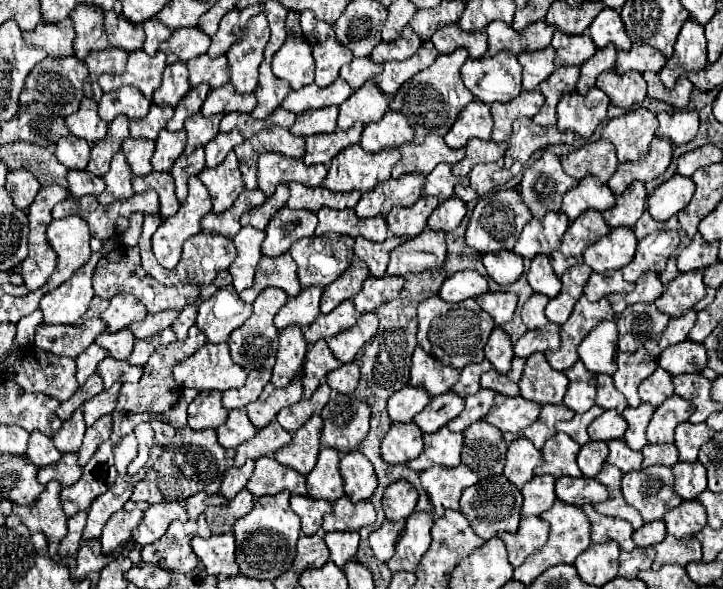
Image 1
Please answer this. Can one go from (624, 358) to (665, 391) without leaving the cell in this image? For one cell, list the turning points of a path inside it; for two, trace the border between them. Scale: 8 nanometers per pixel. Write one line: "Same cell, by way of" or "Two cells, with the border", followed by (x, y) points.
Two cells, with the border (642, 402), (638, 392), (639, 385), (643, 382), (643, 379), (652, 375), (658, 366)

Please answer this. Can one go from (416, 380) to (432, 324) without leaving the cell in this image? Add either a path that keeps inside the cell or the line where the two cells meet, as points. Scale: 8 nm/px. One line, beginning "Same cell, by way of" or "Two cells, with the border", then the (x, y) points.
Two cells, with the border (418, 344), (431, 357), (440, 361), (443, 365), (456, 367), (461, 370)

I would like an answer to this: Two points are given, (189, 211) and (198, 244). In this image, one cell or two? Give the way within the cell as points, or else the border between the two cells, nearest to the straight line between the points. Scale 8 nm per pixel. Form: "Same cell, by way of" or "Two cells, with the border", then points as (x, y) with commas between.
Two cells, with the border (163, 219), (163, 222), (152, 236), (152, 250), (157, 261), (169, 271), (172, 271), (180, 264), (182, 248), (186, 244), (186, 240), (202, 230)

